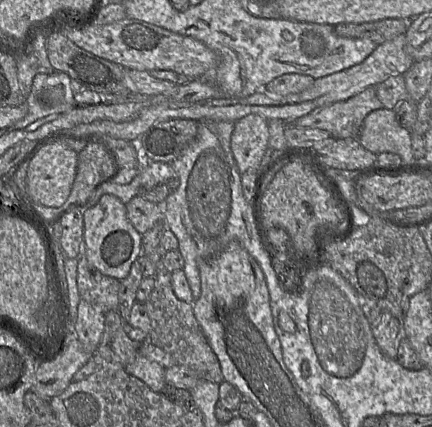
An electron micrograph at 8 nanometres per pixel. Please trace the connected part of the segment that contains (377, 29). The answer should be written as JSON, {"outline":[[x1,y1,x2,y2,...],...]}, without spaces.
{"outline":[[384,19,366,23,339,23,334,25,334,31,341,37,366,38,380,45,405,34,412,20]]}

